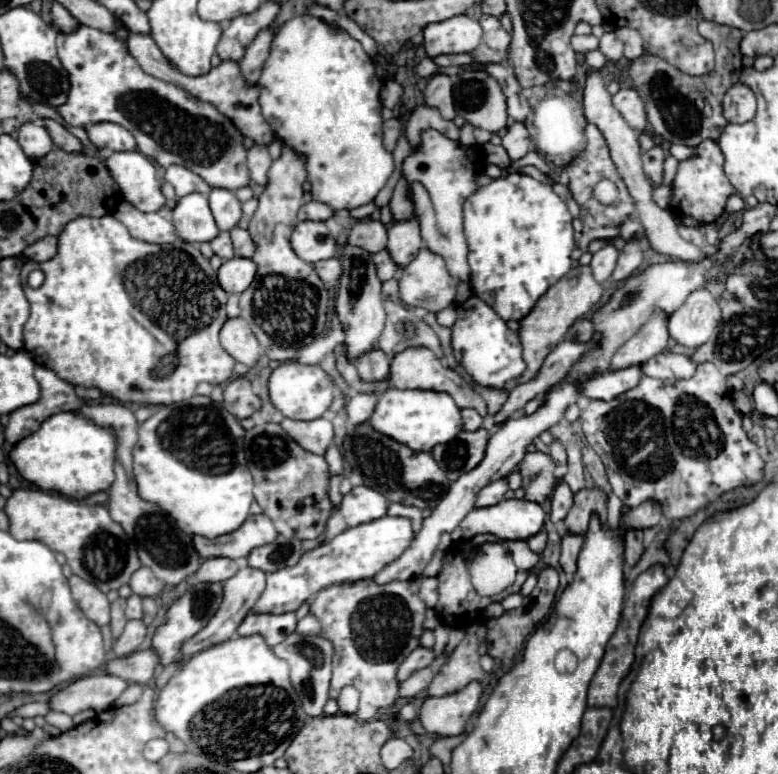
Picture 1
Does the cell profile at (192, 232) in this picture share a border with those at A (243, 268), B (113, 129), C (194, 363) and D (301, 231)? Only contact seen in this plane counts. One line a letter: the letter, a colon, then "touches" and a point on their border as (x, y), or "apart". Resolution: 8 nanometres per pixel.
A: apart
B: apart
C: touches (190, 242)
D: apart

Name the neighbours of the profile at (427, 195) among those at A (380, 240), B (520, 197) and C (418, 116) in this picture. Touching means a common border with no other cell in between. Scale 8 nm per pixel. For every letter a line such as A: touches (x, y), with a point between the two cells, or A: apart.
A: apart
B: touches (464, 233)
C: touches (438, 132)

